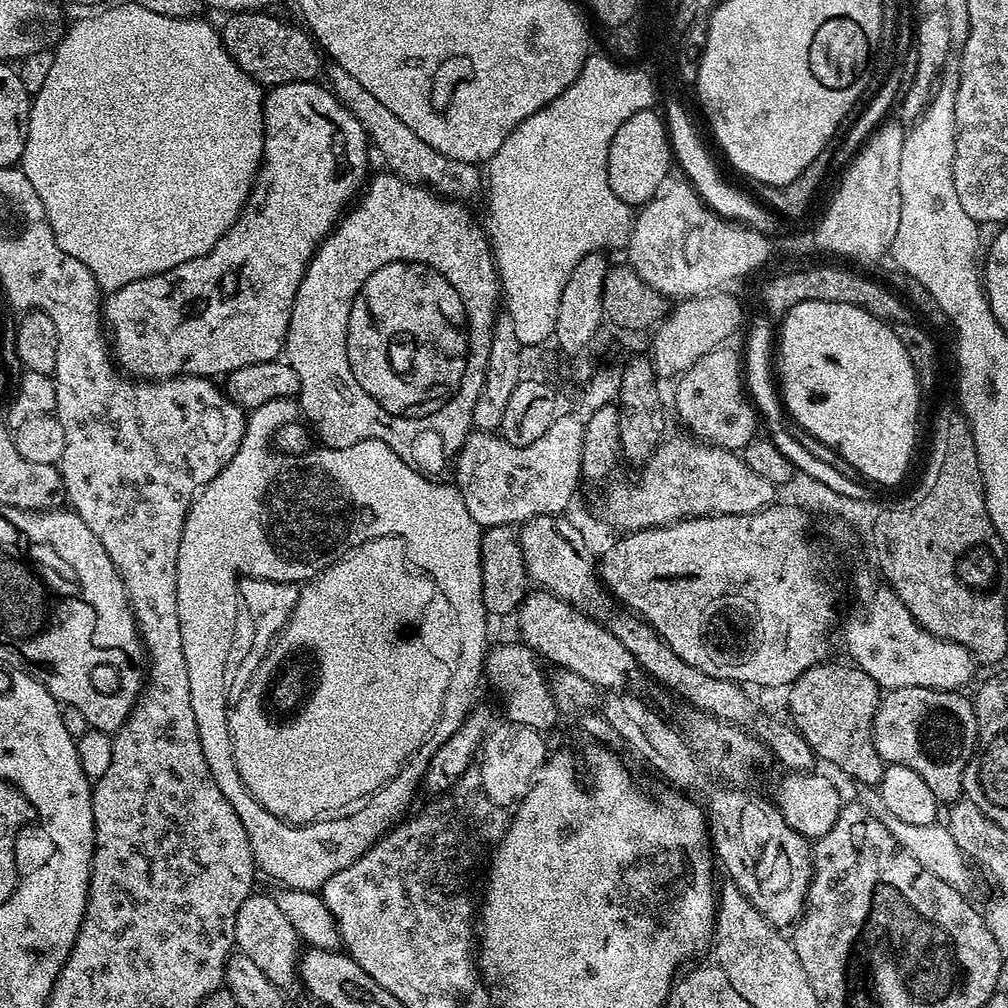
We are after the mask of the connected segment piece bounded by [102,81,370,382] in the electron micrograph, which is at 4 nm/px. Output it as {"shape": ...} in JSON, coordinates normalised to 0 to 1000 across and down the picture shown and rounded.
{"shape":[[[288,80],[274,86],[267,86],[262,96],[262,157],[258,161],[258,170],[254,172],[254,181],[250,184],[250,190],[246,193],[246,199],[242,201],[242,208],[239,210],[238,215],[230,221],[228,228],[224,228],[224,232],[220,232],[220,236],[216,236],[216,240],[204,251],[203,254],[193,254],[188,260],[181,260],[181,264],[173,264],[169,268],[153,272],[145,278],[129,280],[125,284],[118,286],[116,290],[106,291],[105,297],[101,302],[101,316],[105,322],[106,328],[109,330],[109,341],[113,346],[114,360],[118,362],[128,374],[158,379],[160,377],[168,377],[171,373],[204,373],[207,375],[222,375],[225,374],[227,369],[236,367],[245,361],[255,361],[256,359],[275,356],[282,347],[282,336],[286,330],[288,312],[292,308],[292,296],[296,292],[296,284],[300,280],[300,272],[304,272],[304,264],[310,258],[310,253],[313,251],[313,245],[315,245],[315,243],[317,243],[317,241],[329,231],[329,227],[332,226],[333,221],[337,219],[339,211],[350,201],[350,199],[352,199],[355,191],[360,188],[363,182],[363,176],[366,174],[365,151],[367,152],[367,140],[361,131],[359,121],[355,121],[355,117],[351,117],[351,113],[347,113],[347,109],[340,107],[339,104],[333,100],[333,95],[328,89],[322,86],[320,82],[311,80]]]}

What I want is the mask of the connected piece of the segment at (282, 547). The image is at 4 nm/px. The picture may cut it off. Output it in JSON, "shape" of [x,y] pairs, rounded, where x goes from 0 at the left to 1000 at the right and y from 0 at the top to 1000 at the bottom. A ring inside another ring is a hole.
{"shape":[[[257,401],[255,405],[249,406],[244,417],[238,445],[234,447],[230,457],[200,485],[187,506],[187,513],[183,519],[181,534],[177,542],[177,617],[181,625],[181,649],[185,649],[185,665],[188,669],[188,697],[192,704],[192,716],[196,716],[196,732],[200,736],[200,748],[204,752],[204,760],[208,760],[208,768],[212,771],[216,784],[220,784],[224,796],[232,800],[232,808],[236,808],[240,819],[244,819],[244,831],[248,831],[248,843],[252,847],[255,862],[261,868],[263,865],[268,872],[275,873],[275,878],[316,886],[328,869],[335,867],[337,863],[343,863],[343,859],[359,851],[363,843],[370,841],[383,825],[402,813],[406,805],[404,802],[408,800],[409,793],[413,790],[413,781],[415,783],[418,781],[421,766],[425,763],[428,753],[431,752],[438,738],[454,724],[454,720],[458,720],[458,716],[473,697],[472,682],[475,681],[476,675],[478,679],[481,674],[480,653],[486,642],[486,634],[484,635],[486,612],[478,597],[478,562],[476,561],[478,525],[474,518],[470,518],[470,514],[466,514],[466,506],[462,506],[462,498],[458,498],[455,484],[447,479],[437,480],[440,478],[433,474],[426,475],[417,468],[411,467],[406,460],[399,458],[399,454],[395,454],[395,450],[391,450],[391,446],[387,446],[387,442],[374,437],[360,437],[346,444],[313,442],[298,452],[273,450],[268,447],[266,408],[268,405],[264,401]],[[393,532],[405,536],[406,546],[413,551],[414,562],[419,566],[426,567],[430,576],[425,571],[419,571],[407,565],[403,558],[401,540]],[[333,552],[341,553],[322,567],[317,567],[324,560],[331,559]],[[239,569],[295,581],[301,580],[301,575],[308,574],[310,570],[314,570],[306,580],[298,583],[298,592],[292,601],[290,612],[286,615],[282,626],[274,632],[270,642],[266,644],[266,650],[258,656],[258,660],[248,671],[250,687],[246,687],[246,690],[254,690],[254,702],[261,702],[264,700],[264,688],[268,682],[268,676],[275,664],[279,662],[278,654],[281,651],[286,651],[289,647],[307,647],[313,654],[313,663],[317,666],[317,672],[314,675],[313,672],[312,682],[307,686],[306,692],[297,705],[289,712],[283,713],[286,714],[283,718],[274,714],[266,718],[274,734],[270,734],[270,730],[258,730],[258,738],[262,738],[262,742],[254,742],[254,730],[242,730],[242,694],[234,690],[230,698],[230,707],[226,710],[226,671],[222,666],[226,663],[226,650],[230,647],[230,634],[234,631],[236,572]],[[421,671],[425,671],[425,687],[421,687]],[[429,690],[433,690],[433,702],[438,704],[437,709],[434,706],[425,706],[425,702],[421,702],[421,698],[429,694]],[[429,723],[433,726],[433,730],[428,728]],[[242,734],[250,734],[250,742],[246,742]],[[414,735],[422,735],[425,738],[425,742],[421,742],[421,750],[413,750],[413,754],[408,753],[409,762],[405,762],[405,766],[397,766],[397,762],[404,756],[401,750],[408,746]],[[246,746],[250,746],[250,778],[242,779],[238,768],[242,766],[242,758],[246,758],[246,754],[242,754]],[[368,786],[373,787],[358,802],[351,803],[346,810],[317,813],[320,810],[327,809],[328,806],[337,806],[340,802],[355,797],[360,790],[365,790]]]}

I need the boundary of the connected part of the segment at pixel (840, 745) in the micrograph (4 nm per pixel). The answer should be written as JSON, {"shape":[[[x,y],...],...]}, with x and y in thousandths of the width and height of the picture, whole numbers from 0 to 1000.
{"shape":[[[841,657],[825,658],[810,659],[781,684],[785,717],[816,757],[818,754],[826,758],[831,765],[850,774],[850,779],[872,779],[879,759],[867,740],[865,717],[875,693],[875,684],[859,665]]]}

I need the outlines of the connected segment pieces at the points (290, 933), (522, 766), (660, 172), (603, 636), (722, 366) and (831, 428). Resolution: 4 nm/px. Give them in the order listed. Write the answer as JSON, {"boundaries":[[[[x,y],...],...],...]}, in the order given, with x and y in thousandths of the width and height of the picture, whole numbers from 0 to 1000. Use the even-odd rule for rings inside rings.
{"boundaries":[[[[251,887],[240,895],[234,912],[234,940],[256,957],[256,962],[268,970],[277,980],[289,981],[290,975],[296,972],[296,945],[300,937],[296,932],[292,919],[284,915],[284,907],[276,903],[273,892],[269,888]]],[[[505,714],[489,719],[477,739],[474,761],[478,768],[479,783],[487,795],[507,801],[519,793],[544,751],[539,727],[532,722],[518,720]]],[[[651,109],[629,113],[617,121],[617,125],[613,125],[613,133],[607,138],[603,150],[605,188],[609,188],[617,200],[638,204],[656,189],[657,184],[664,178],[663,166],[668,166],[668,163],[667,143],[663,139],[660,116]]],[[[525,586],[514,604],[515,611],[515,634],[519,638],[541,656],[544,654],[548,661],[564,663],[569,665],[569,669],[577,669],[577,673],[590,679],[592,684],[618,684],[627,666],[632,666],[633,660],[625,645],[621,645],[621,641],[617,641],[617,637],[613,637],[613,633],[609,633],[609,629],[605,629],[596,616],[588,615],[581,608],[573,606],[568,599],[555,595],[548,587]]],[[[715,343],[696,351],[692,355],[692,359],[688,359],[688,363],[685,363],[680,369],[674,370],[671,379],[671,409],[675,412],[676,419],[684,425],[682,428],[691,438],[707,440],[710,444],[737,446],[743,438],[751,436],[751,405],[739,384],[738,359],[735,350],[731,347],[729,349],[726,343]]],[[[800,299],[788,303],[772,325],[772,384],[781,412],[808,435],[825,443],[839,458],[843,458],[843,461],[854,468],[858,477],[866,476],[869,480],[889,480],[900,470],[901,459],[905,456],[905,447],[909,444],[909,416],[913,413],[915,390],[913,380],[909,378],[909,368],[903,359],[903,351],[899,351],[899,343],[895,343],[889,326],[884,320],[865,313],[860,308],[849,303],[819,299]]]]}

